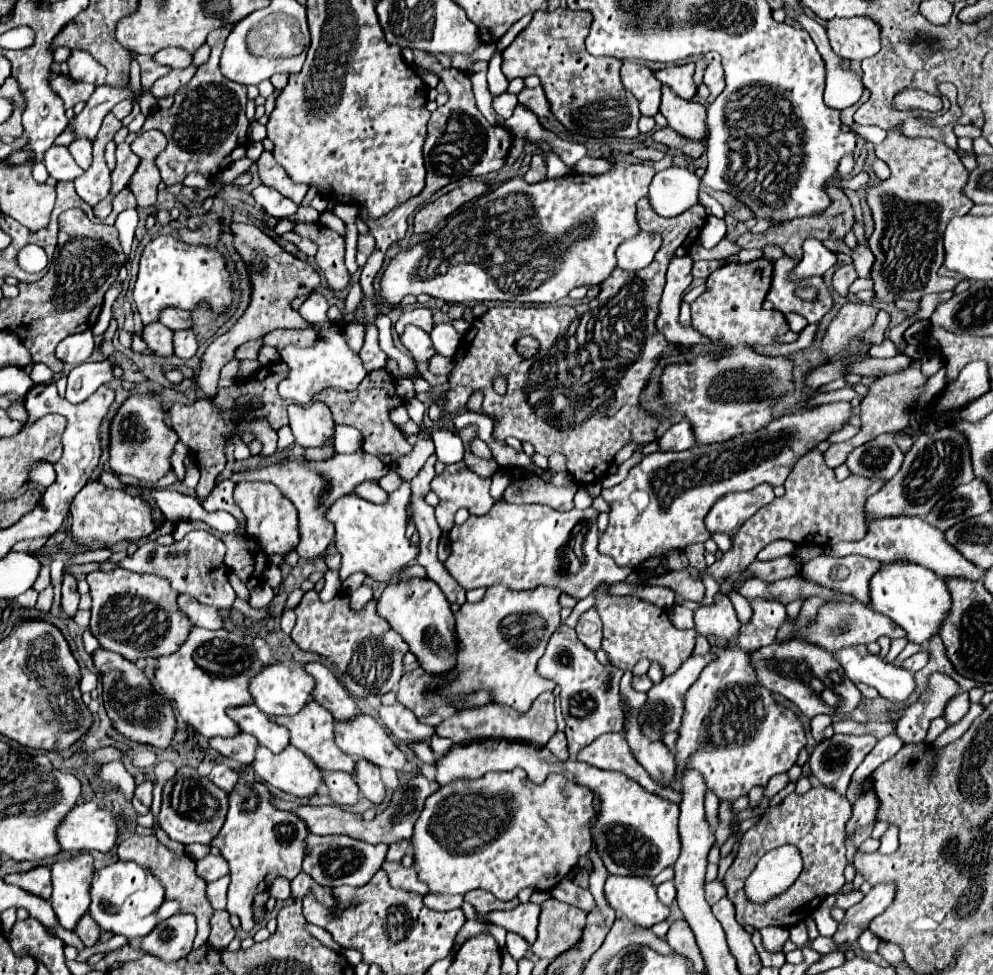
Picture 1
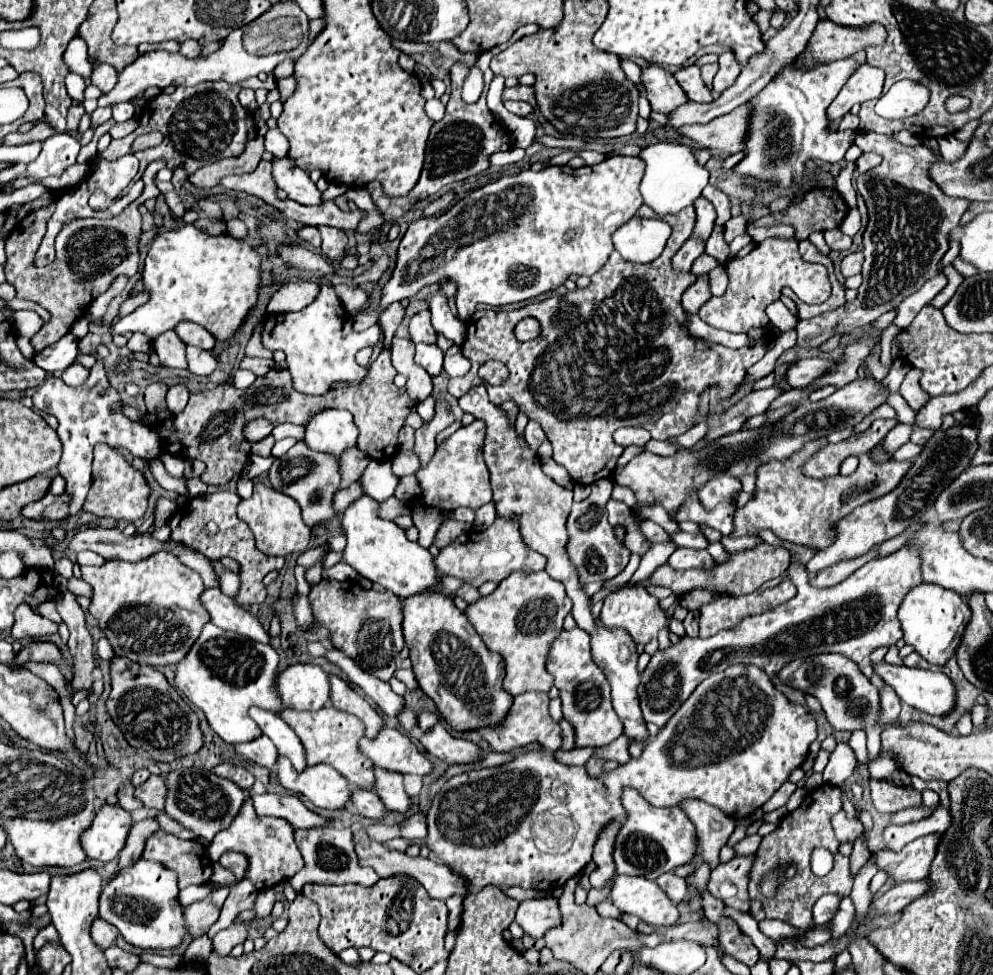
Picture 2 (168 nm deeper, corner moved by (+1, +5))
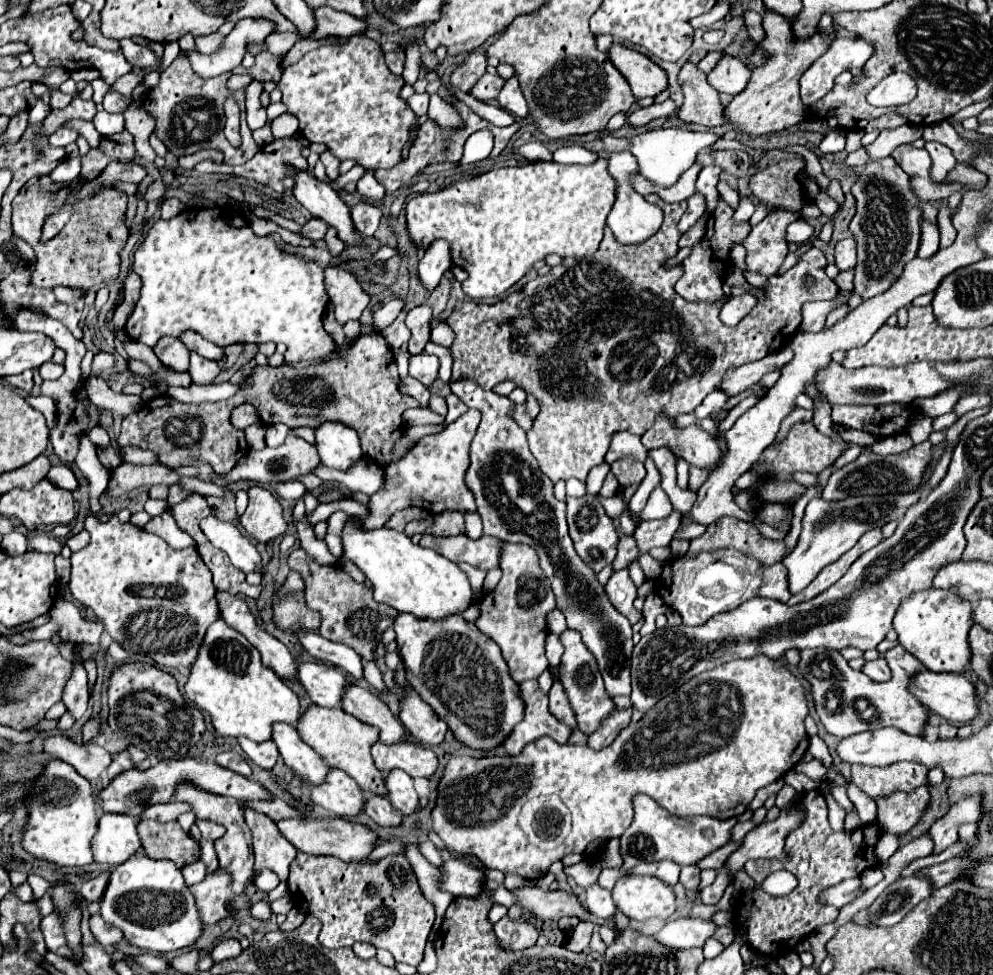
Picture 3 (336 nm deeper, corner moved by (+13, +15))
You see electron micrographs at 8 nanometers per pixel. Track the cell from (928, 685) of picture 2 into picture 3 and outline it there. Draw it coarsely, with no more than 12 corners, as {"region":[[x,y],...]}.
{"region":[[923,668],[909,692],[949,722],[977,716],[975,688],[955,672]]}

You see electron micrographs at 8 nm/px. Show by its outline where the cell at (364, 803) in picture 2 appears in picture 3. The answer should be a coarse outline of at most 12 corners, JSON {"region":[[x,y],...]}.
{"region":[[385,796],[365,798],[363,812],[379,826],[397,826],[401,814],[393,812]]}

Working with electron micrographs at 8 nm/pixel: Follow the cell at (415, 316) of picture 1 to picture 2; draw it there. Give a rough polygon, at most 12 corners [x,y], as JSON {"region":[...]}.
{"region":[[429,310],[411,318],[409,334],[415,344],[435,344]]}

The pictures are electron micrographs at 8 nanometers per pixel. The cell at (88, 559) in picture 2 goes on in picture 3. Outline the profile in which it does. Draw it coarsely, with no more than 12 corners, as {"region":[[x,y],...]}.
{"region":[[39,534],[29,538],[29,550],[59,554],[61,540]]}

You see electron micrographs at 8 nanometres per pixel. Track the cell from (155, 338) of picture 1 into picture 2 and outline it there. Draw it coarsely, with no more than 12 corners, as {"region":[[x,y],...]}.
{"region":[[173,330],[153,342],[163,366],[187,370],[185,344]]}

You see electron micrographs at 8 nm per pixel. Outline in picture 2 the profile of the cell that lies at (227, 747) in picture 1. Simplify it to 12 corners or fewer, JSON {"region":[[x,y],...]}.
{"region":[[267,736],[237,744],[247,760],[273,768],[279,756]]}

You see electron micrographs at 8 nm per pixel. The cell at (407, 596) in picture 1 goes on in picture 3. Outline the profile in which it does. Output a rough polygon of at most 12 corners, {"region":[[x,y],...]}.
{"region":[[461,614],[393,630],[407,682],[477,750],[523,720],[499,646]]}

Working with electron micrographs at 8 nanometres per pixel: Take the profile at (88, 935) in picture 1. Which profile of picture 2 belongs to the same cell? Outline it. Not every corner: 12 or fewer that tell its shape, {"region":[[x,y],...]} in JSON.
{"region":[[97,918],[93,922],[93,942],[111,948],[117,940],[117,928]]}

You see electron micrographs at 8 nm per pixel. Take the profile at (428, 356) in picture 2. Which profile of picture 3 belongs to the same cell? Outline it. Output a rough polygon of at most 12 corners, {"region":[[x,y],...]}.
{"region":[[433,354],[409,358],[409,374],[429,386],[439,372]]}

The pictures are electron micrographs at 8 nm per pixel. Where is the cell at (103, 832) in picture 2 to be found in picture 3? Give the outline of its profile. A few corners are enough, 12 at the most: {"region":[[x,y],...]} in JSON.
{"region":[[105,812],[93,860],[125,862],[141,846],[137,820]]}

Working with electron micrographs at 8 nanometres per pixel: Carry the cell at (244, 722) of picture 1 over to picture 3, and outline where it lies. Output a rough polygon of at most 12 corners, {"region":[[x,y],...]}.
{"region":[[273,724],[273,742],[285,764],[311,784],[327,766],[295,726]]}

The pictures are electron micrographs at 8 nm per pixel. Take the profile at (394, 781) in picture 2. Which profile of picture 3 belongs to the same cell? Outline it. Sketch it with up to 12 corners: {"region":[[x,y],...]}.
{"region":[[401,770],[387,772],[385,788],[393,808],[419,808],[413,780]]}

